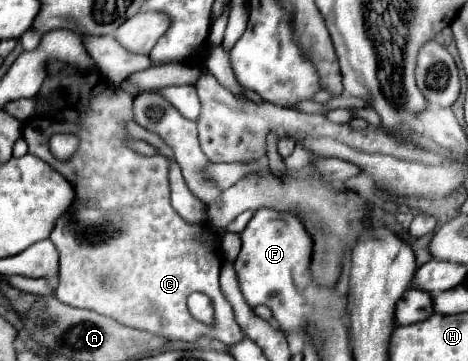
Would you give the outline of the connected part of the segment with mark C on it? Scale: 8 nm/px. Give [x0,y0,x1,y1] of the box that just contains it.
[23,89,245,345]

